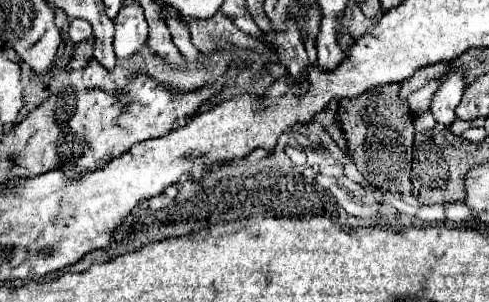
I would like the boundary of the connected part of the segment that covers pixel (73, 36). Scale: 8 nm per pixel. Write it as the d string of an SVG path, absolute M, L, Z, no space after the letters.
M72 19L70 21L70 29L68 29L68 37L74 45L78 45L80 41L89 39L92 36L92 26L84 19Z

